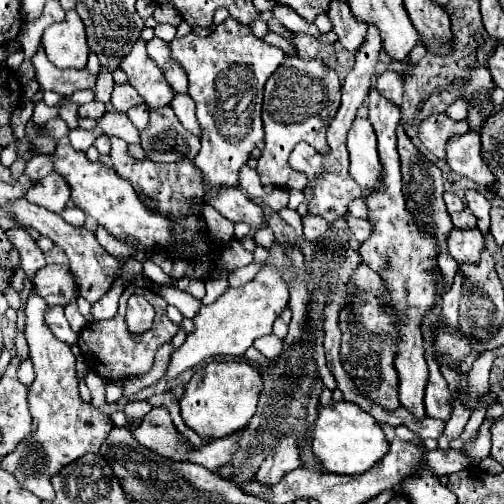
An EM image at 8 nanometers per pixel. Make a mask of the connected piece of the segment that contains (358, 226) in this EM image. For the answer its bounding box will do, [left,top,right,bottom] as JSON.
[348,215,372,243]

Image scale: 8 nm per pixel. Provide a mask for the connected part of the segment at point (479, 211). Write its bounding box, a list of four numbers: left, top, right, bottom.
[464,189,490,233]

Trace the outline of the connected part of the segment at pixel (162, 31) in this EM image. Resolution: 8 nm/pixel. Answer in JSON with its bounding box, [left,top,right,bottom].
[154,25,176,43]

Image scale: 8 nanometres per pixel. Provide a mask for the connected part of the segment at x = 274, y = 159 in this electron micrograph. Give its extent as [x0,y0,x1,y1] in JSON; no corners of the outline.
[258,57,340,191]

